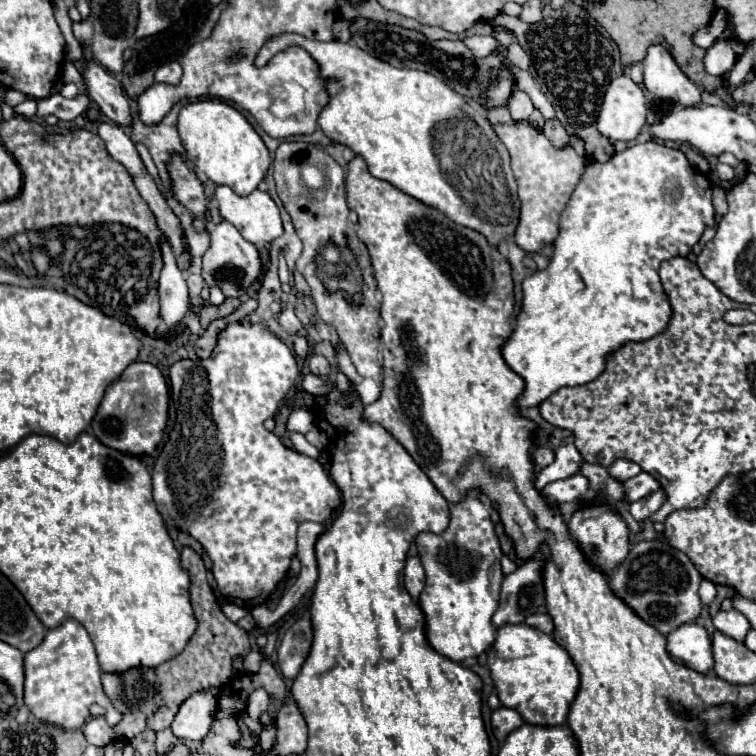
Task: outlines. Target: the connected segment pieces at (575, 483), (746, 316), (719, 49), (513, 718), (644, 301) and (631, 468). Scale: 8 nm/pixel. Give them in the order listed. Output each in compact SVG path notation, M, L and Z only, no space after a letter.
M576 474L576 478L566 478L566 480L558 480L558 482L552 482L552 484L544 486L540 494L546 500L570 504L572 500L580 498L586 490L588 490L588 482L582 476Z
M728 310L724 314L724 320L728 324L746 324L750 322L750 310Z
M726 38L716 40L704 54L704 70L712 76L726 76L736 64L736 52Z
M500 706L498 710L492 712L492 732L494 732L496 740L500 740L500 742L504 742L506 736L508 736L512 730L520 728L522 724L524 724L522 716L520 716L516 710L512 710L512 708Z
M650 140L646 144L636 144L636 146L632 146L632 148L628 148L624 152L616 152L610 158L610 162L606 162L606 164L600 164L600 162L592 160L586 166L580 182L576 184L566 210L562 212L560 234L558 234L558 238L554 242L554 252L552 252L548 268L540 270L540 272L534 272L532 276L528 276L522 282L522 290L524 290L522 310L516 316L516 328L514 328L514 332L508 336L508 340L502 346L502 358L504 358L504 362L526 382L524 392L518 396L518 408L538 406L540 402L544 402L552 392L556 392L562 386L578 386L578 384L592 382L594 378L598 378L602 374L604 364L606 364L604 362L606 354L618 350L626 342L642 342L642 340L648 340L648 338L664 332L666 326L668 326L668 320L672 316L672 308L670 308L668 296L664 294L660 278L658 278L660 262L668 260L668 258L674 258L674 256L688 256L688 252L692 250L692 246L700 240L704 228L706 226L714 226L714 224L716 224L716 220L714 220L714 208L712 208L712 188L710 188L710 182L688 164L686 156L680 150L668 148L668 146L662 146L662 144L654 142L654 140Z
M620 458L620 460L616 460L612 466L608 466L608 474L610 474L614 480L620 480L620 482L626 482L628 478L632 478L632 476L636 476L636 474L640 474L640 472L642 472L642 468L640 468L636 462L624 460L624 458Z

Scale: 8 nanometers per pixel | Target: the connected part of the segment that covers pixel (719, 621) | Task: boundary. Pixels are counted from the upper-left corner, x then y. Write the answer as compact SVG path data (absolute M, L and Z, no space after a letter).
M736 608L730 610L720 610L714 616L714 626L716 630L724 632L726 636L732 636L734 640L744 640L746 632L750 630L750 622L746 620L746 616L742 612L738 612Z

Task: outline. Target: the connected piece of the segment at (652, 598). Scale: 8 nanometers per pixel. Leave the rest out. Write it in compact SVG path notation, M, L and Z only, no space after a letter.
M644 540L630 548L628 558L610 574L612 592L628 604L646 624L654 626L660 634L670 634L680 624L694 622L700 616L702 602L698 598L702 576L694 568L692 560L672 548L668 542Z

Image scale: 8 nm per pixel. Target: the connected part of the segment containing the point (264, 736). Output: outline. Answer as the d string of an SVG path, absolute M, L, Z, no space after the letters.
M275 719L265 725L262 732L260 732L260 746L265 751L268 751L272 747L273 740L276 736L276 730L274 727Z

